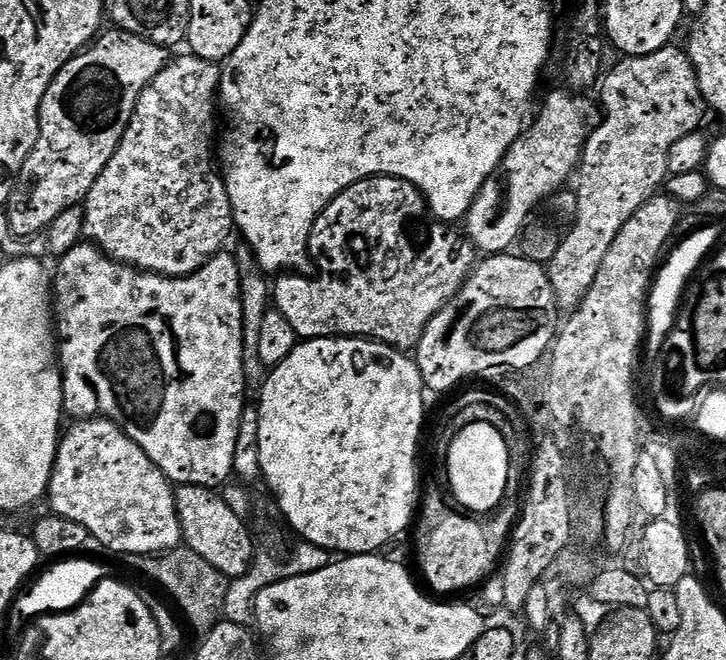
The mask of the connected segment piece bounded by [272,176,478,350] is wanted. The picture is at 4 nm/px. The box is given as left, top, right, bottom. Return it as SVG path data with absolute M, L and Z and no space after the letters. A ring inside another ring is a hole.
M370 176L367 180L359 180L358 183L350 185L342 194L338 194L330 201L329 204L322 210L322 214L314 222L312 227L312 235L308 237L306 245L309 253L320 251L317 254L316 260L314 256L314 268L317 268L320 273L317 274L313 280L310 280L304 274L284 274L277 280L277 284L272 288L272 302L275 309L280 312L291 326L294 328L299 339L316 340L320 336L362 336L365 340L381 340L382 343L388 344L391 348L399 348L401 350L415 349L416 343L422 338L422 334L426 330L426 326L430 322L430 318L434 318L434 314L438 314L438 310L442 310L448 302L456 297L456 291L468 281L468 276L471 274L474 265L478 260L478 252L471 240L465 238L463 235L459 236L459 231L455 227L446 232L432 232L434 240L414 240L414 242L406 242L408 238L404 236L404 232L400 232L400 222L406 218L402 212L398 210L416 210L416 208L428 208L428 201L424 199L422 193L410 182L399 180L397 176ZM382 212L390 212L388 216L384 216L388 222L384 226L384 234L382 234ZM360 232L366 234L368 240L368 250L364 250L364 246L360 244ZM374 262L382 262L382 272L376 272L378 268L374 268Z

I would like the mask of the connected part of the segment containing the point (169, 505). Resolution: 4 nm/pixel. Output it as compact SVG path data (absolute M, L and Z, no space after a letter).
M80 418L72 425L67 425L66 431L61 435L60 444L56 448L56 461L52 467L52 477L48 483L46 493L47 499L52 499L51 511L62 518L70 518L70 522L78 522L82 526L86 526L89 537L93 541L96 540L104 548L109 548L112 552L125 552L128 558L134 556L150 556L153 554L163 554L179 549L182 544L180 534L180 523L178 522L178 514L176 513L176 494L173 485L162 470L158 470L158 466L154 466L154 462L150 462L150 458L146 453L137 446L130 437L123 432L113 420L105 420L103 418Z

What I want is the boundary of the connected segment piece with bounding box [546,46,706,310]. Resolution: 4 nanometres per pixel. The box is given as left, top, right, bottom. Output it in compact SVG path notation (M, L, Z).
M669 46L654 50L654 54L620 58L612 69L605 71L599 85L600 100L604 103L604 121L591 129L584 144L584 155L578 169L580 185L574 188L577 196L577 212L572 229L561 239L558 252L546 264L548 277L556 295L556 302L561 309L577 308L586 298L594 278L598 278L598 266L610 250L610 242L618 238L618 230L630 222L630 218L653 196L661 191L668 180L668 155L676 142L691 132L697 131L704 120L706 105L704 95L698 86L694 66L683 47Z

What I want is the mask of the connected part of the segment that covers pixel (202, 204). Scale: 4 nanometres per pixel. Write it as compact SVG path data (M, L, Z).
M191 54L183 55L177 60L176 57L169 59L168 65L149 82L146 90L142 90L142 94L138 98L138 106L128 123L126 134L122 138L118 150L114 150L114 158L110 158L110 162L106 162L106 170L102 170L102 174L98 174L98 182L94 182L94 186L88 191L88 197L82 202L84 209L83 235L91 243L102 249L105 256L110 256L122 264L130 264L132 267L146 272L155 272L157 276L189 276L192 272L197 272L210 257L215 256L227 245L224 243L227 242L228 235L234 232L230 198L224 185L221 169L218 167L217 153L214 151L218 144L216 108L218 112L221 65Z

